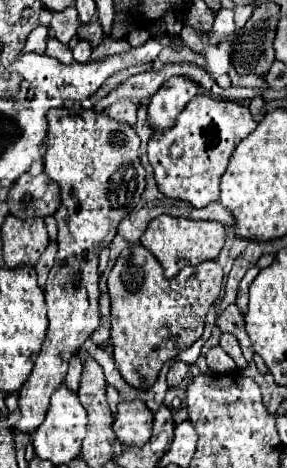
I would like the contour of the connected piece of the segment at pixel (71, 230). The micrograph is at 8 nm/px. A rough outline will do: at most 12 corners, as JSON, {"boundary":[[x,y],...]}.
{"boundary":[[48,112],[60,186],[48,334],[18,390],[32,434],[98,328],[98,254],[146,188],[140,138]]}

